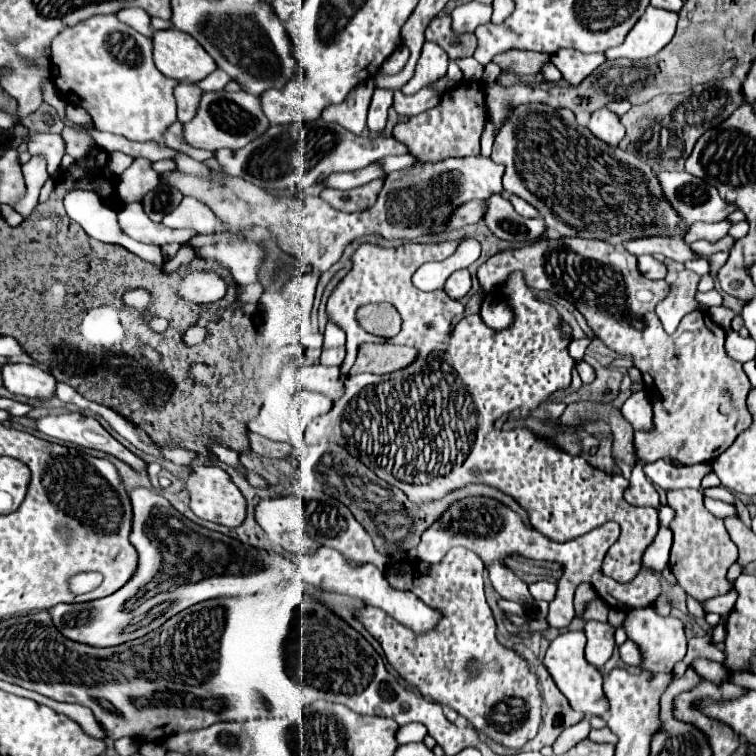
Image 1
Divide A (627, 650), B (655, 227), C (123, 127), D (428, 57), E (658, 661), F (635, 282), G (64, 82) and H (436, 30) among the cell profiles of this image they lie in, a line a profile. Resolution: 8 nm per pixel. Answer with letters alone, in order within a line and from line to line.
A
B
C G
D
E
F
H

